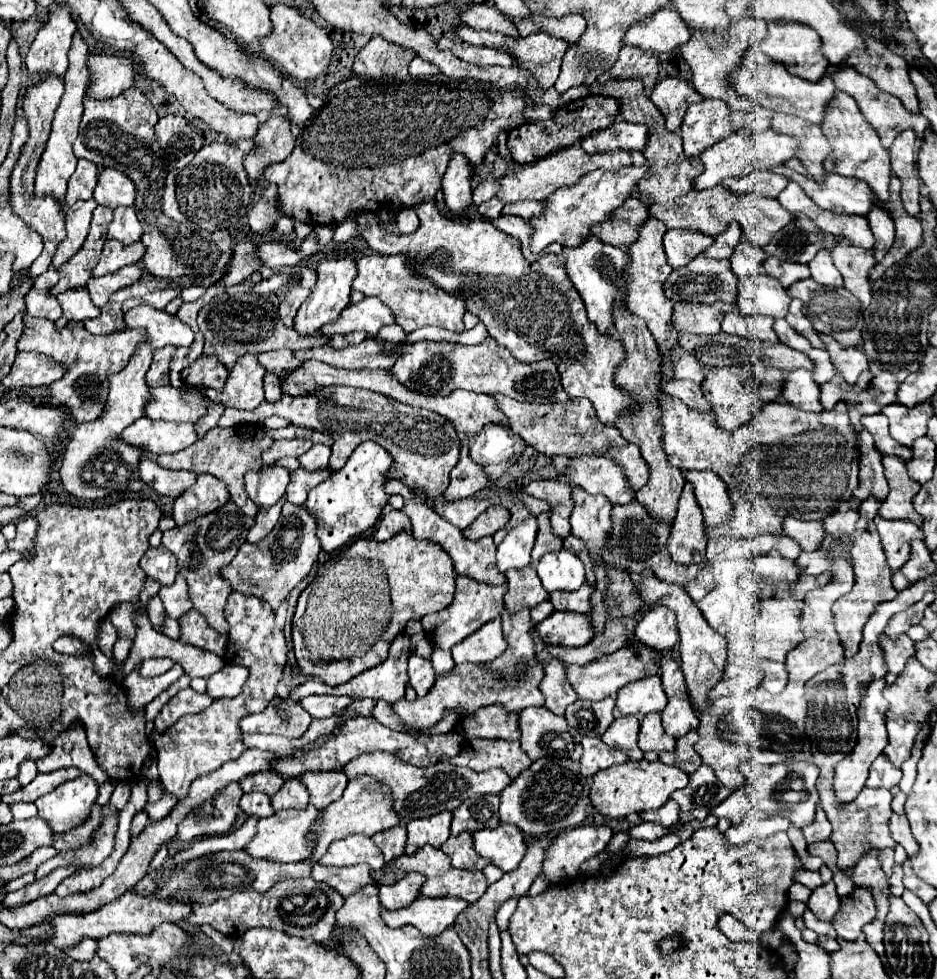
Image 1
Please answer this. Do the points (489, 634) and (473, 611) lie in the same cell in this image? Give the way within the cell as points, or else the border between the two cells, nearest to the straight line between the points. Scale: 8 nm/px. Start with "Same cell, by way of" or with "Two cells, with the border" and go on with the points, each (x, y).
Two cells, with the border (451, 650), (453, 646), (466, 639), (468, 635), (472, 635), (472, 633), (481, 629), (490, 621), (501, 618)

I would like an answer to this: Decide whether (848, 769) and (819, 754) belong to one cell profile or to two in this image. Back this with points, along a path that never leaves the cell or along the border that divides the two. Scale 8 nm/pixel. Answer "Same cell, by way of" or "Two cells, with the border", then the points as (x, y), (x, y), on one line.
Two cells, with the border (847, 754), (847, 757), (842, 762), (839, 762), (835, 768), (835, 777), (833, 784), (838, 801), (853, 801), (862, 792), (862, 789), (865, 786)

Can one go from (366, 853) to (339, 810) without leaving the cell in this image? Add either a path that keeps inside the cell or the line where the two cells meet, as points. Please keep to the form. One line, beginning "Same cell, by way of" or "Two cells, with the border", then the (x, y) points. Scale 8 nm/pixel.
Two cells, with the border (318, 862), (326, 854), (328, 847), (334, 841), (345, 839), (346, 837), (352, 835), (365, 835), (366, 837), (372, 838)

